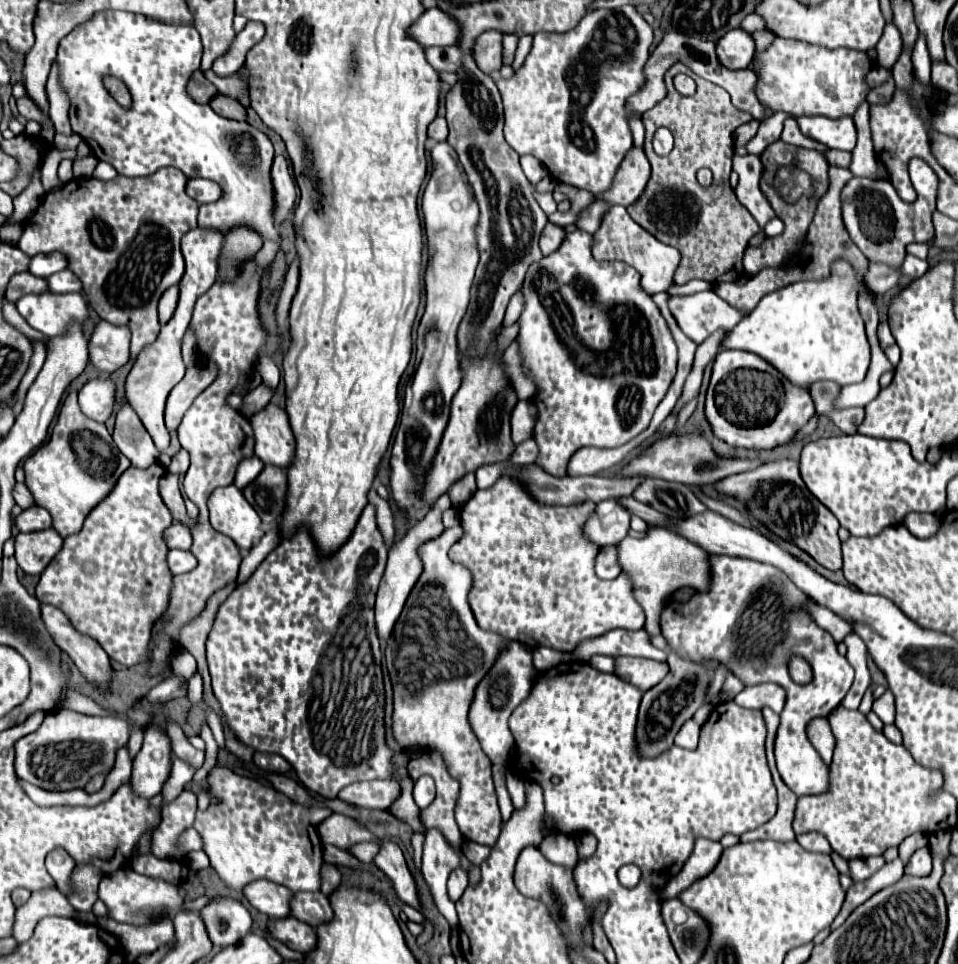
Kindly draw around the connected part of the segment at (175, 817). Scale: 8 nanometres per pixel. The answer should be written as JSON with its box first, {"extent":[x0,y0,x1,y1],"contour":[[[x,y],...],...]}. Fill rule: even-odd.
{"extent":[151,793,197,859],"contour":[[[181,793],[173,803],[163,807],[163,819],[153,833],[151,853],[161,859],[183,859],[177,851],[177,837],[193,827],[197,811],[197,799],[193,793]]]}

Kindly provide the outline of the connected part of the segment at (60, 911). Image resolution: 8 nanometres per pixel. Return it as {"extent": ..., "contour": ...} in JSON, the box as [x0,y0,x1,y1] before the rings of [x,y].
{"extent":[13,887,75,943],"contour":[[[57,887],[43,889],[31,893],[29,901],[15,911],[15,925],[13,925],[13,937],[15,941],[23,943],[33,935],[33,929],[39,919],[47,915],[61,915],[61,917],[73,917],[75,909],[69,905],[69,901],[63,897]]]}

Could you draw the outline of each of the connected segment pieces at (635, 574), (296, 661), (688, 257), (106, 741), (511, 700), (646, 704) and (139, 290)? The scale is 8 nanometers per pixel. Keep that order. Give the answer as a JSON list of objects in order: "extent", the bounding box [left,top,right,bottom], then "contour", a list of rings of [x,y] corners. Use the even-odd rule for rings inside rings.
[{"extent":[617,527,711,635],"contour":[[[651,527],[645,537],[625,537],[617,545],[617,557],[621,571],[627,573],[627,577],[631,577],[631,583],[635,585],[635,601],[639,601],[639,605],[645,609],[649,635],[661,633],[659,615],[663,611],[663,605],[667,603],[667,597],[674,591],[688,586],[698,592],[707,592],[711,583],[710,564],[707,561],[709,553],[667,529]]]},{"extent":[207,503,393,799],"contour":[[[371,503],[363,509],[359,523],[357,523],[353,535],[349,537],[349,541],[327,559],[321,559],[317,555],[311,535],[305,529],[299,529],[295,537],[281,541],[277,545],[277,549],[273,549],[261,561],[261,565],[251,575],[251,579],[227,597],[227,601],[221,605],[221,609],[217,613],[217,619],[213,623],[209,639],[207,639],[207,665],[209,665],[209,673],[211,673],[213,693],[215,693],[217,701],[221,703],[221,709],[223,709],[227,723],[229,723],[231,731],[235,733],[235,737],[241,743],[251,745],[257,751],[279,753],[281,757],[285,757],[291,765],[295,765],[295,773],[299,769],[299,781],[307,789],[311,789],[327,799],[335,799],[337,793],[343,787],[347,787],[349,783],[363,781],[363,779],[391,779],[391,773],[393,773],[393,765],[391,765],[393,753],[385,745],[385,729],[383,729],[383,703],[385,703],[383,675],[381,675],[383,653],[379,649],[379,639],[377,639],[375,621],[373,621],[375,593],[377,593],[381,575],[385,571],[385,561],[387,561],[387,547],[385,547],[385,539],[383,539],[379,527],[377,527],[375,505],[371,505]]]},{"extent":[629,63,761,285],"contour":[[[675,63],[665,73],[667,97],[659,101],[653,109],[643,113],[645,125],[645,155],[651,163],[651,179],[637,199],[635,205],[629,205],[629,215],[655,239],[665,245],[679,249],[681,263],[675,271],[675,283],[683,285],[691,279],[703,279],[707,283],[737,281],[743,275],[743,253],[749,245],[749,239],[755,237],[761,227],[749,215],[749,211],[737,201],[731,185],[731,159],[733,159],[733,131],[751,121],[753,117],[745,111],[733,107],[727,91],[697,77],[683,63]],[[685,73],[697,83],[697,91],[691,97],[681,95],[673,87],[673,77]],[[659,127],[667,127],[675,137],[675,147],[669,155],[657,155],[651,147],[653,133]],[[707,167],[715,173],[711,187],[701,187],[695,179],[695,171]]]},{"extent":[15,709,151,791],"contour":[[[129,709],[123,717],[91,717],[75,711],[47,713],[43,725],[15,743],[15,771],[19,779],[33,783],[45,791],[69,791],[83,789],[91,777],[107,773],[115,763],[119,747],[127,745],[133,725],[141,731],[151,723],[151,715],[145,709]]]},{"extent":[469,641,533,761],"contour":[[[511,641],[511,645],[507,647],[507,651],[501,653],[501,657],[497,659],[497,663],[493,665],[493,669],[487,673],[487,677],[479,683],[477,691],[475,691],[475,699],[471,703],[469,709],[469,725],[475,733],[475,737],[479,739],[485,755],[491,761],[505,761],[505,757],[509,757],[511,753],[511,745],[513,745],[513,735],[507,727],[507,719],[513,713],[513,709],[527,699],[529,689],[531,689],[531,673],[533,673],[533,661],[529,657],[529,649],[523,647],[521,643]]]},{"extent":[635,653,711,757],"contour":[[[669,653],[669,673],[661,683],[657,683],[653,689],[643,693],[639,715],[637,715],[637,727],[635,727],[635,741],[639,743],[639,753],[643,757],[657,757],[659,753],[667,751],[673,745],[673,737],[681,729],[681,725],[693,717],[693,713],[705,705],[705,691],[707,683],[711,681],[711,673],[705,671],[701,665],[695,665],[691,661],[683,661],[675,653]]]},{"extent":[17,167,199,357],"contour":[[[163,167],[141,179],[73,179],[45,195],[39,209],[25,221],[23,235],[17,243],[17,247],[29,257],[61,251],[69,259],[67,267],[83,283],[87,303],[99,313],[99,317],[113,325],[127,325],[131,329],[131,357],[137,357],[145,345],[157,339],[161,329],[157,321],[157,301],[163,291],[177,285],[185,273],[185,259],[181,255],[179,241],[187,231],[197,227],[199,211],[199,203],[185,193],[185,185],[187,177],[175,167]]]}]

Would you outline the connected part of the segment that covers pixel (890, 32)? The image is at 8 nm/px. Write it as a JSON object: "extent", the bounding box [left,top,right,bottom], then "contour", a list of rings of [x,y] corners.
{"extent":[875,23,901,69],"contour":[[[893,23],[885,27],[883,37],[879,39],[879,45],[875,45],[875,51],[877,51],[877,63],[885,69],[891,69],[891,65],[895,65],[895,61],[899,59],[901,33]]]}

